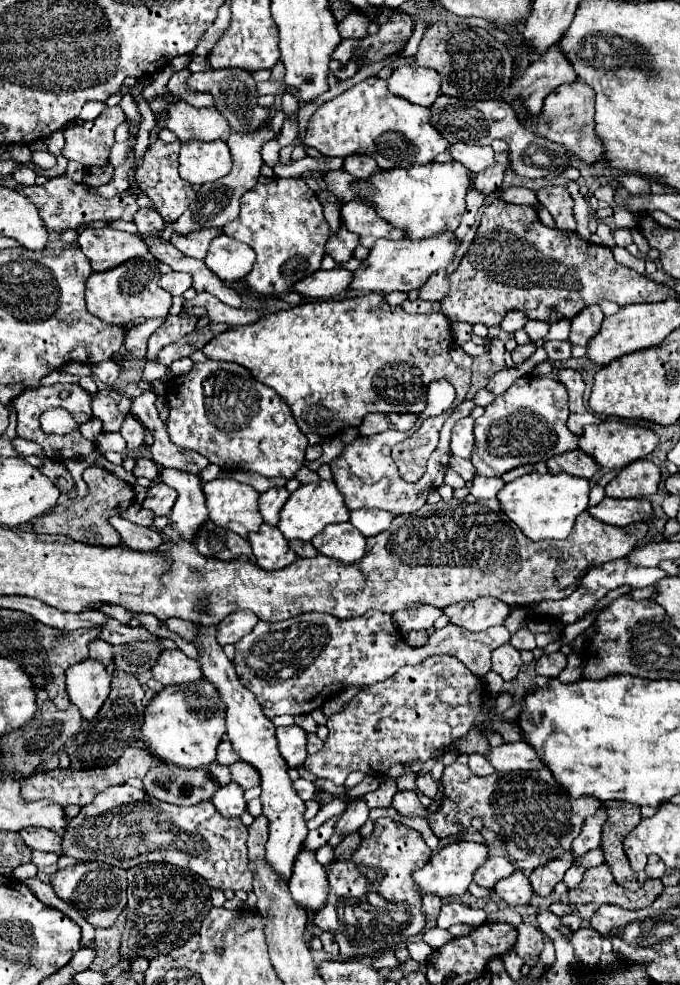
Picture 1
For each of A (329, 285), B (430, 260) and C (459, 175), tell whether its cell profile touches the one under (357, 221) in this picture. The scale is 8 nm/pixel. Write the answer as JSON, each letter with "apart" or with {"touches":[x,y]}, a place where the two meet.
{"A":"apart","B":{"touches":[387,238]},"C":{"touches":[388,222]}}

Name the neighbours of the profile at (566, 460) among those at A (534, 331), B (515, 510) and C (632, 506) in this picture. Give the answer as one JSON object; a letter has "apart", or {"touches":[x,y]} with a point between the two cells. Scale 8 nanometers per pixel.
{"A":"apart","B":{"touches":[569,475]},"C":"apart"}

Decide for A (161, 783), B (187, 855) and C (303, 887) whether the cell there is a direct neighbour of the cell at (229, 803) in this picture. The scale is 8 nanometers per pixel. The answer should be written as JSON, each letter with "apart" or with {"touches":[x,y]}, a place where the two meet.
{"A":{"touches":[214,792]},"B":{"touches":[220,813]},"C":"apart"}

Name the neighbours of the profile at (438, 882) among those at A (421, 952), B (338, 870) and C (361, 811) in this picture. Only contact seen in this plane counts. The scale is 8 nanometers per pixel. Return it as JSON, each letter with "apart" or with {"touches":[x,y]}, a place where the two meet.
{"A":"apart","B":{"touches":[415,872]},"C":"apart"}

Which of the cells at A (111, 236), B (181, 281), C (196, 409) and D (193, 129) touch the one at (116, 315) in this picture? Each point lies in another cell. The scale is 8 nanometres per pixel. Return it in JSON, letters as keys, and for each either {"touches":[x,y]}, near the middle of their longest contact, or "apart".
{"A":{"touches":[120,263]},"B":{"touches":[160,286]},"C":"apart","D":"apart"}

